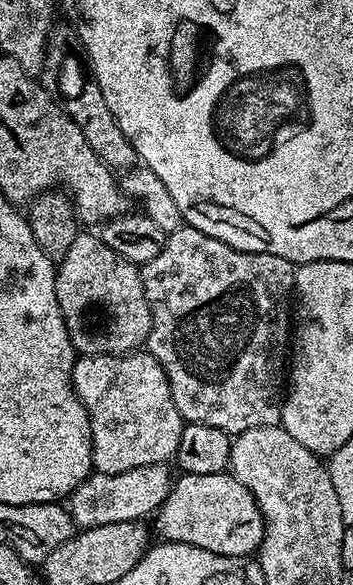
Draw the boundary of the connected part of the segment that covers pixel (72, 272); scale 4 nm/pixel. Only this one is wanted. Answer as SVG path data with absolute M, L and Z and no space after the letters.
M79 232L68 248L68 256L60 259L56 266L56 300L68 327L68 336L75 351L84 354L128 354L147 345L152 316L150 305L144 296L141 269L129 262L120 252L112 252L108 244L97 233Z

